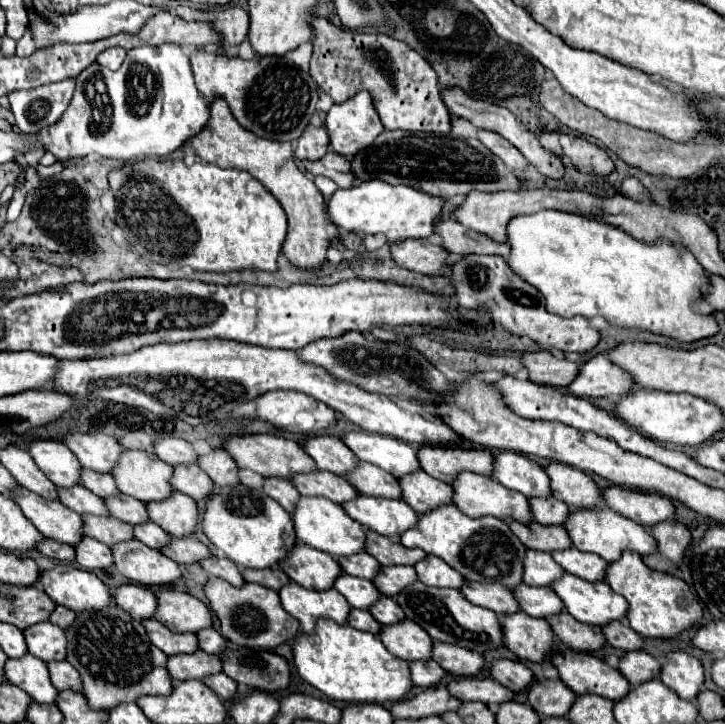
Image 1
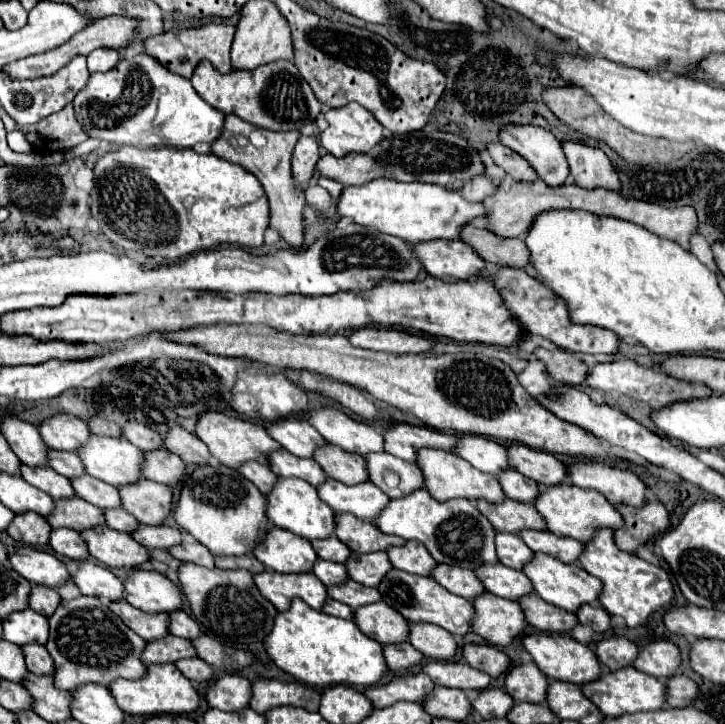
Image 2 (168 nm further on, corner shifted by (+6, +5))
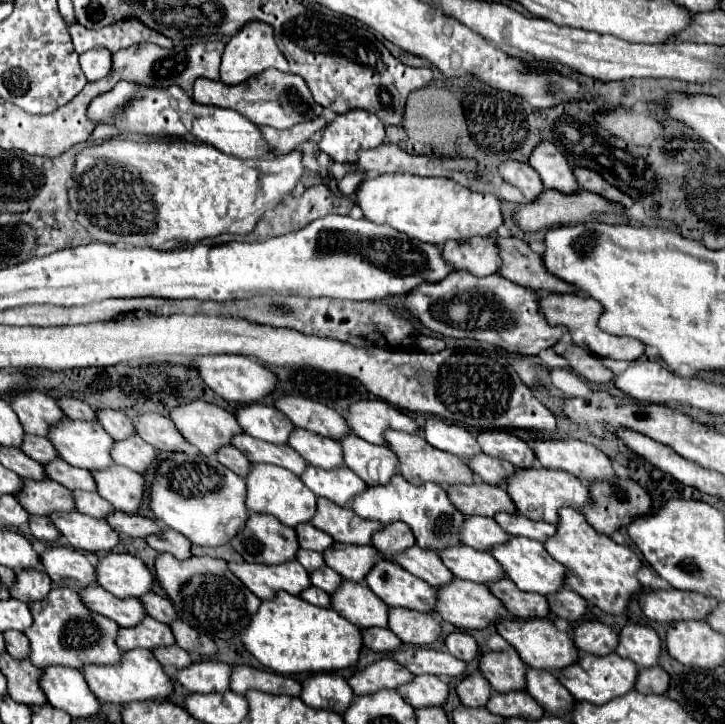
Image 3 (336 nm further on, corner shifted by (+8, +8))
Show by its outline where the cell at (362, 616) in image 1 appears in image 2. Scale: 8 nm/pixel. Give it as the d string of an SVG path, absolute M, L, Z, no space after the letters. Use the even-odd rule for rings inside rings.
M335 599L325 601L323 611L325 611L327 615L333 615L333 617L341 617L341 619L353 619L353 611L351 611L351 607L349 607L349 605L343 605L343 603L335 601Z

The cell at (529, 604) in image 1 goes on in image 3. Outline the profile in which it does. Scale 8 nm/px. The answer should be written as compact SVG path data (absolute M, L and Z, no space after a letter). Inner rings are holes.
M449 546L449 550L439 550L437 556L461 580L471 580L479 584L497 582L505 576L497 560L489 558L487 552L471 550L469 546Z

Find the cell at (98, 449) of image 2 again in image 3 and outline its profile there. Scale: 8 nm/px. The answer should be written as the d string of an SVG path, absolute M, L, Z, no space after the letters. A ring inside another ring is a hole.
M63 418L49 428L47 438L57 450L59 458L71 466L103 470L113 464L109 456L113 438L109 438L109 434L97 422Z

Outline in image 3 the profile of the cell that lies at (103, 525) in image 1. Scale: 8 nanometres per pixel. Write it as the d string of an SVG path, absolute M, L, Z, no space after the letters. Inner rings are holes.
M45 478L45 480L23 480L21 494L15 494L21 506L29 514L47 516L51 512L71 512L75 508L73 498L65 486Z

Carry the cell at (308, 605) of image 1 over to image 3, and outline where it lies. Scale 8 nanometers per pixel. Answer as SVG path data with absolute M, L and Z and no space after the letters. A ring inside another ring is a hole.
M227 562L229 570L261 600L273 598L279 590L289 594L301 594L309 582L307 570L297 562L283 562L277 566L269 564L247 564L247 562Z

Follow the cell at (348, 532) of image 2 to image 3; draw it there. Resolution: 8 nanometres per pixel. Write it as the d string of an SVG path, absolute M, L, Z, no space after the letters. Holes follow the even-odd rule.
M317 498L317 514L311 522L315 528L327 532L335 542L343 544L369 544L371 534L381 530L381 522L365 520L347 506L337 506L325 498Z

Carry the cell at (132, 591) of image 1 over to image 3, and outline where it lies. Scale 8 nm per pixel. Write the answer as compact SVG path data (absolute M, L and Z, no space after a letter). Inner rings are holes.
M49 546L39 560L53 582L67 582L71 588L85 588L95 582L95 566L79 550Z

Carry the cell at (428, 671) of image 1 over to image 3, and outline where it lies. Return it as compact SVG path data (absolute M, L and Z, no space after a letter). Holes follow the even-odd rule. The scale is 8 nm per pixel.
M363 628L363 644L375 652L391 652L401 646L401 640L387 628Z

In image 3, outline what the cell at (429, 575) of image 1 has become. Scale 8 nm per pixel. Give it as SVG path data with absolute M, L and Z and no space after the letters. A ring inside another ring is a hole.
M393 522L389 526L383 526L383 530L379 530L377 534L373 534L371 544L383 552L387 558L391 558L393 554L411 548L415 544L415 536L411 532L411 528L403 522Z

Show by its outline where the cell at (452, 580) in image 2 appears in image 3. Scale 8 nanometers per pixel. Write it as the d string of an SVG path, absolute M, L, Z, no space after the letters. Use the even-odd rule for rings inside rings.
M417 544L409 550L403 550L401 554L395 554L393 562L435 588L453 580L453 574L445 568L441 558L433 550L425 550Z

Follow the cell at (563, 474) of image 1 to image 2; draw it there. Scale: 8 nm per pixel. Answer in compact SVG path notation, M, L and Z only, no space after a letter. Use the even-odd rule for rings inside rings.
M509 445L507 451L515 471L523 473L525 477L537 481L547 489L551 485L567 481L567 467L555 455L529 449L525 445Z

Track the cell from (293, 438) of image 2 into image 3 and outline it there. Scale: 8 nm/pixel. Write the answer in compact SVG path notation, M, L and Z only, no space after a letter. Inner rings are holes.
M255 402L253 406L237 406L233 416L247 434L271 444L287 444L291 430L295 428L285 414L263 402Z

